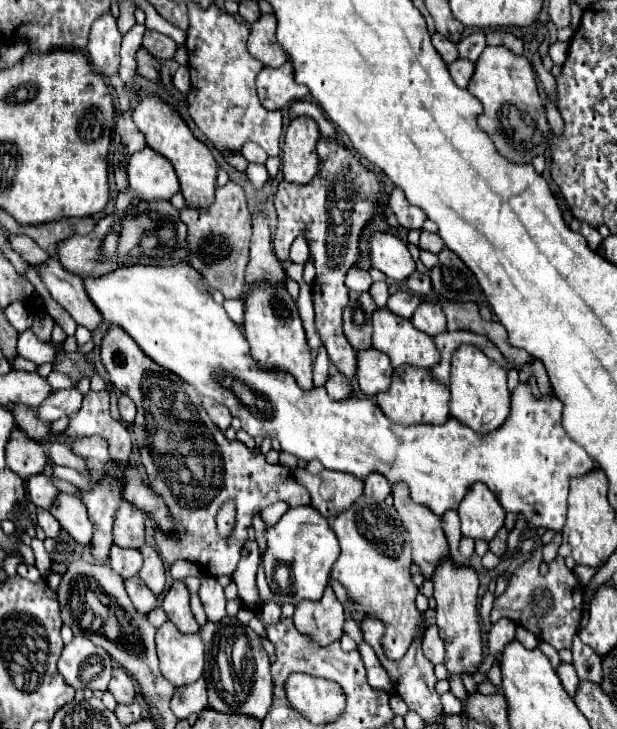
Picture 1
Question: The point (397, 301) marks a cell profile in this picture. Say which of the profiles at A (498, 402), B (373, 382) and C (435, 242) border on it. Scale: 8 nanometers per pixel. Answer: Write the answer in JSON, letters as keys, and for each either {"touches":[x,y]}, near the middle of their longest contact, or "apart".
{"A":"apart","B":"apart","C":"apart"}

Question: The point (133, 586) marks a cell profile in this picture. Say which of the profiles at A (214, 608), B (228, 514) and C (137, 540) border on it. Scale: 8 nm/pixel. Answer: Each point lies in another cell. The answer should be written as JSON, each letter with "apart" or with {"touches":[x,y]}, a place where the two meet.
{"A":"apart","B":"apart","C":"apart"}

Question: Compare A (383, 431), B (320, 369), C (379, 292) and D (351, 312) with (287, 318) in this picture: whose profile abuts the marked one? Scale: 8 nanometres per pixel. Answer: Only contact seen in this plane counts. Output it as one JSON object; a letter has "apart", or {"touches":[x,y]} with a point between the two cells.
{"A":{"touches":[272,369]},"B":{"touches":[312,374]},"C":"apart","D":"apart"}

